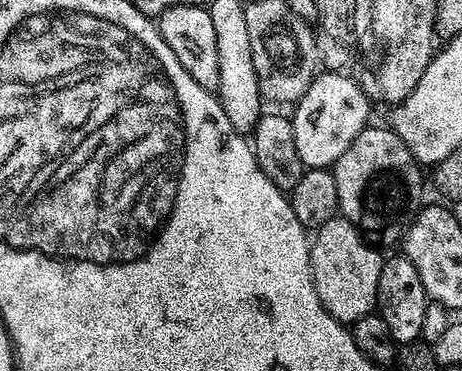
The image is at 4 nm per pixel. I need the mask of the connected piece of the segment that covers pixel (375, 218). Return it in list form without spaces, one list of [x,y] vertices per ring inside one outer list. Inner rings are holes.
[[[366,127],[351,143],[351,147],[343,153],[336,163],[331,166],[331,172],[335,179],[335,187],[339,191],[339,203],[337,204],[340,216],[350,221],[359,230],[362,237],[374,247],[381,245],[393,245],[404,238],[405,232],[411,227],[426,204],[425,177],[422,166],[411,155],[405,140],[396,131],[390,129],[373,129]]]

